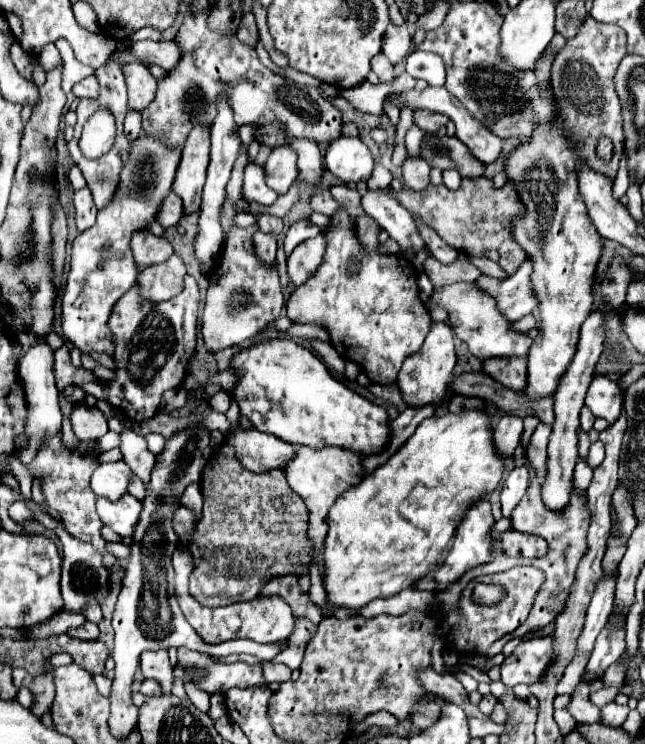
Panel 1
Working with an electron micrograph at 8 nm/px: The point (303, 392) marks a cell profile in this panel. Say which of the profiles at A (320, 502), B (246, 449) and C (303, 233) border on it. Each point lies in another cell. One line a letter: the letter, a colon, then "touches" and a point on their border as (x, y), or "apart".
A: touches (328, 445)
B: touches (274, 435)
C: apart

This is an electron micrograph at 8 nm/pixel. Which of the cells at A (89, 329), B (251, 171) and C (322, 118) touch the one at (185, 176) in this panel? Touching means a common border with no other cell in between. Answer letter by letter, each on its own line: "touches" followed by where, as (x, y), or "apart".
A: touches (176, 168)
B: apart
C: touches (191, 130)

